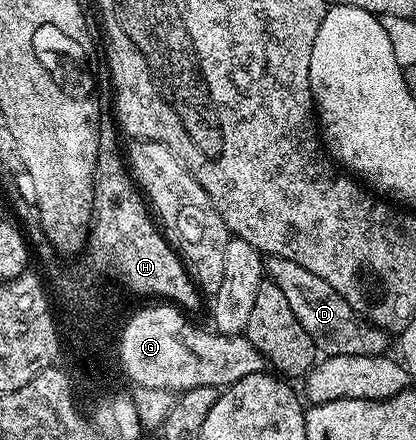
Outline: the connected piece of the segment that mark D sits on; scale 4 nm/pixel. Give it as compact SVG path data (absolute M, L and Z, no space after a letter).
M269 256L266 260L266 276L271 283L282 290L290 310L294 310L294 318L302 322L302 330L310 334L317 353L324 356L337 356L338 354L366 354L367 356L383 356L389 351L389 333L382 328L376 328L371 322L357 314L330 286L330 282L318 278L306 266L298 266L298 262L290 262L281 256Z

